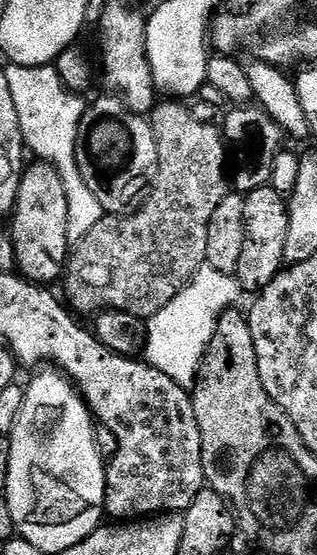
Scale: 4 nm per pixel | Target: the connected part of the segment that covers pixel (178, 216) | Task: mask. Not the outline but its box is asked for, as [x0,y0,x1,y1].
[62,100,230,319]

